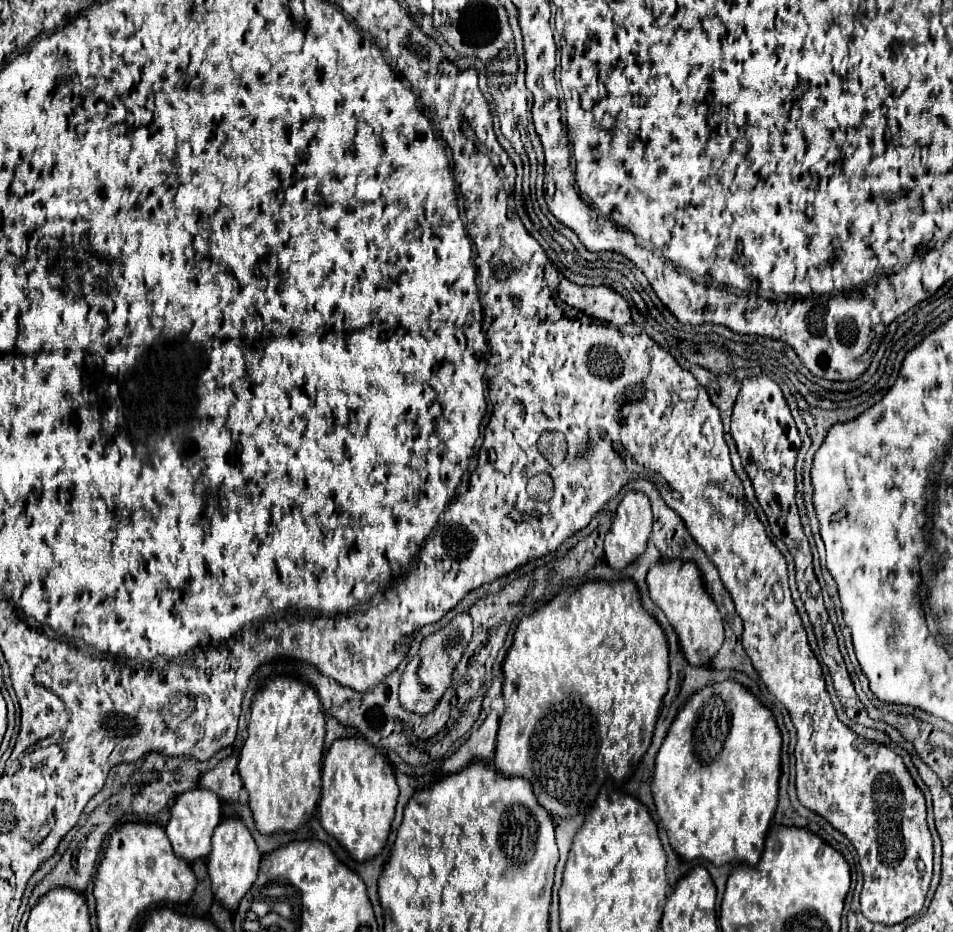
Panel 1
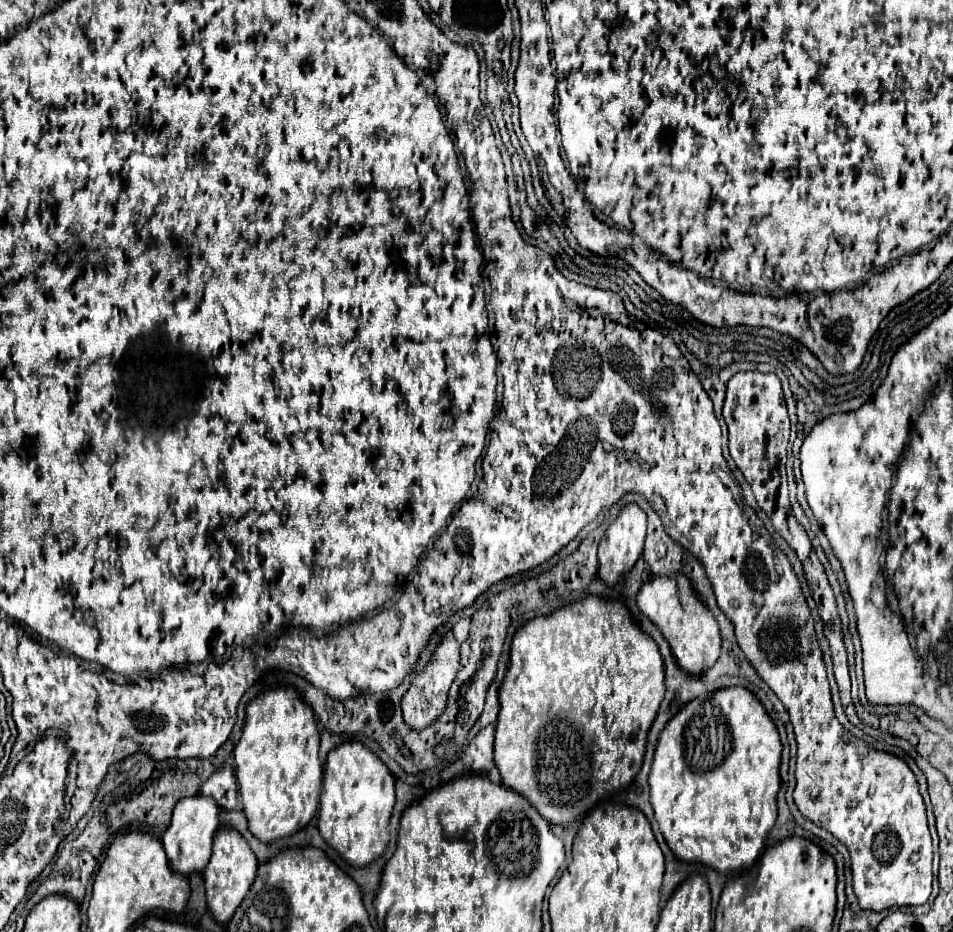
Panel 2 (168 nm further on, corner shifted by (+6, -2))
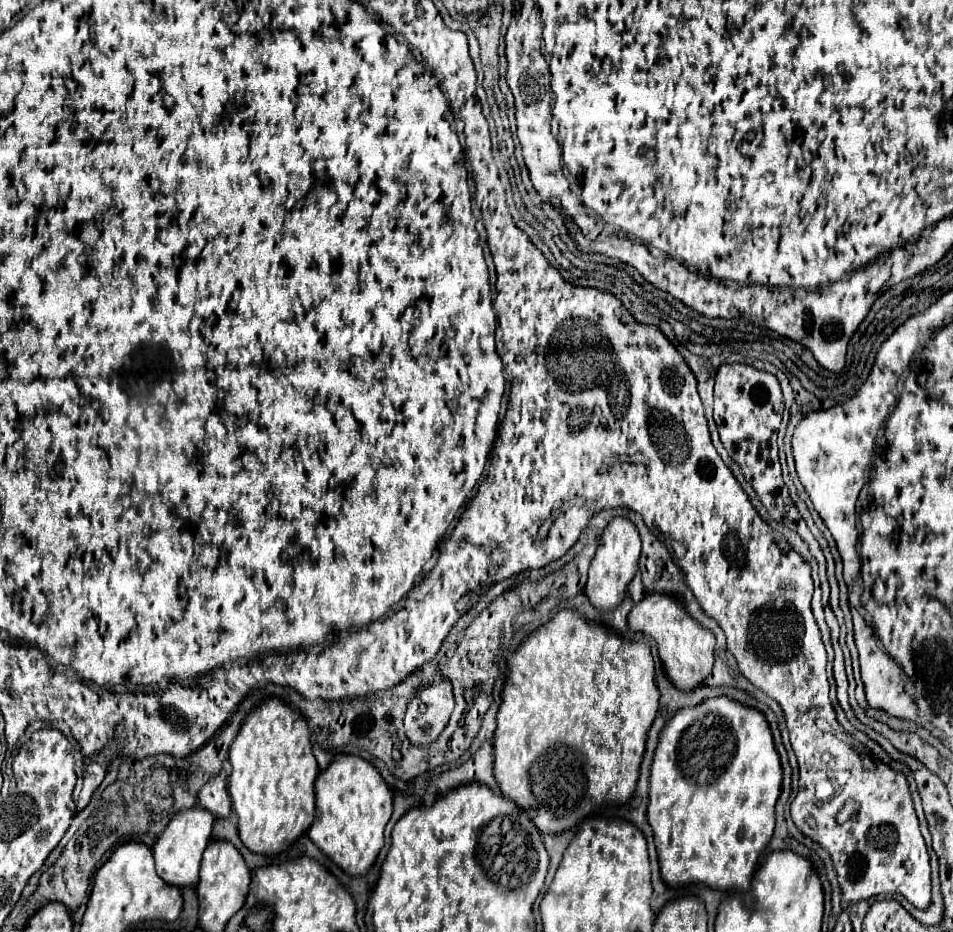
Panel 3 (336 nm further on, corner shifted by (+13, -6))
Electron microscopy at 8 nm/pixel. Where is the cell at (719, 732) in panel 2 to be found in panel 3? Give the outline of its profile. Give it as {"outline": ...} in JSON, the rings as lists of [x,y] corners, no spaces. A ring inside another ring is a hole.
{"outline":[[[711,698],[705,700],[703,704],[695,706],[695,708],[683,708],[679,710],[663,728],[661,738],[659,738],[659,746],[655,750],[653,756],[653,764],[651,764],[651,778],[649,778],[649,806],[647,806],[647,822],[653,828],[653,836],[655,836],[655,846],[657,846],[657,856],[659,856],[659,866],[661,866],[661,878],[665,884],[669,886],[679,886],[679,884],[705,884],[713,890],[741,890],[747,892],[751,886],[751,878],[755,872],[755,866],[759,862],[761,852],[765,850],[765,846],[769,844],[771,836],[773,836],[773,828],[775,828],[775,802],[781,794],[781,780],[783,780],[783,768],[779,762],[779,754],[773,746],[773,736],[769,730],[769,724],[765,720],[765,716],[755,710],[755,708],[747,708],[731,698]]]}

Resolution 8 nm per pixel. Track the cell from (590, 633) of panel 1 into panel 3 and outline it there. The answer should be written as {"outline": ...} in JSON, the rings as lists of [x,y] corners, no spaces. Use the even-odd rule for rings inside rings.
{"outline":[[[561,610],[559,614],[553,616],[545,626],[541,626],[537,632],[529,634],[529,638],[519,646],[517,652],[511,654],[507,660],[509,666],[509,678],[503,688],[503,702],[497,712],[497,730],[495,730],[495,780],[503,792],[505,798],[513,800],[519,808],[523,808],[531,818],[533,824],[539,832],[543,834],[561,834],[567,830],[573,830],[579,820],[587,818],[597,806],[603,802],[613,802],[613,804],[623,804],[631,798],[637,776],[639,776],[639,764],[645,752],[645,740],[651,722],[655,720],[657,706],[659,706],[659,690],[655,686],[655,668],[653,668],[653,658],[651,650],[645,642],[627,642],[619,634],[587,622],[579,612],[575,610]]]}

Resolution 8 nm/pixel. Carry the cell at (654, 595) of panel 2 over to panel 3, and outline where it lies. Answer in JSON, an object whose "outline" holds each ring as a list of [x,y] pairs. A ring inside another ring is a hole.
{"outline":[[[647,594],[639,604],[633,606],[627,624],[631,630],[649,634],[657,642],[657,652],[663,662],[665,674],[675,688],[689,692],[703,684],[705,678],[711,674],[715,636],[709,634],[709,630],[705,630],[703,626],[699,626],[699,622],[695,622],[687,614],[687,610],[683,610],[683,604],[677,602],[673,596]]]}

